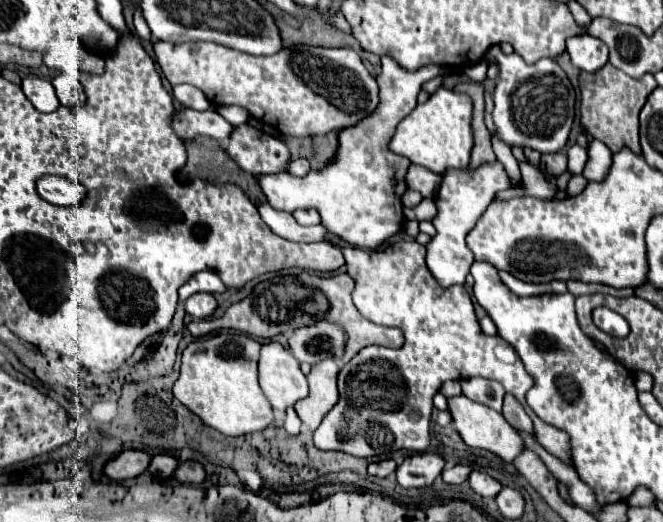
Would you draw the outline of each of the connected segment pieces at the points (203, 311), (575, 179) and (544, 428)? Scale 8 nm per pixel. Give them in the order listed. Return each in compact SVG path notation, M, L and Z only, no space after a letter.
M192 294L186 300L186 312L192 318L208 318L216 310L216 298L212 294Z
M578 174L578 176L572 176L572 180L568 182L568 194L570 196L576 196L576 194L580 194L582 190L584 190L584 186L588 184L588 180L582 176L582 174Z
M528 404L524 406L526 414L532 418L534 422L534 430L536 430L536 436L538 436L538 442L556 458L560 458L562 462L568 462L570 464L570 444L568 444L568 434L564 434L562 430L546 424L544 420L540 420L534 410L528 410Z

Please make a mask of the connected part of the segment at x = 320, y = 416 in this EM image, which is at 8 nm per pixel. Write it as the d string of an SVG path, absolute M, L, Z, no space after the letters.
M324 360L314 364L308 374L308 384L310 384L308 398L296 402L294 408L300 420L310 430L316 430L324 420L324 416L330 412L330 408L338 402L338 388L336 388L338 372L340 368L334 360Z

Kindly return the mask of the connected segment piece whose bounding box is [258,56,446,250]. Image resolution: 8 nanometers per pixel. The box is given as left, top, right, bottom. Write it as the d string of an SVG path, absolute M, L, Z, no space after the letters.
M388 56L382 58L382 70L376 76L380 86L380 102L374 114L364 118L364 122L338 132L338 148L324 168L310 170L302 178L292 174L260 176L258 180L270 206L284 212L316 208L332 238L344 240L358 248L374 250L384 240L394 236L404 222L400 196L408 188L406 172L410 162L408 158L390 152L388 142L398 122L416 108L416 98L422 84L444 72L446 68L442 66L424 66L416 72L408 72L396 66L396 62Z

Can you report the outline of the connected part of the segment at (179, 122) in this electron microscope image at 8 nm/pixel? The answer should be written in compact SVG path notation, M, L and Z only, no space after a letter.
M180 108L172 116L172 128L182 142L192 142L198 136L212 136L218 140L226 140L232 132L232 124L228 124L216 110L192 110Z

